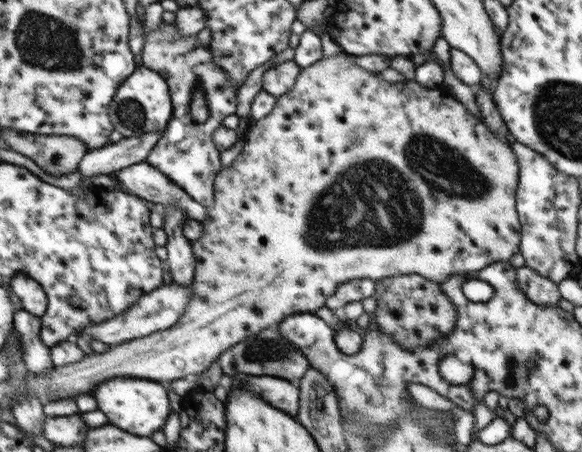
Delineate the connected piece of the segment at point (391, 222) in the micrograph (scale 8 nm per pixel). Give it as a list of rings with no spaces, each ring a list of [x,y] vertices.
[[[338,53],[333,55],[332,57],[323,57],[320,61],[309,65],[302,69],[302,71],[298,74],[296,78],[296,83],[293,85],[293,88],[290,91],[287,91],[284,95],[281,95],[278,99],[276,99],[276,104],[274,105],[274,110],[272,110],[266,117],[258,120],[250,121],[247,129],[247,134],[243,137],[243,148],[242,151],[238,154],[238,157],[232,162],[232,165],[228,167],[224,167],[220,173],[217,174],[216,177],[216,198],[214,203],[211,206],[207,207],[208,217],[204,218],[201,221],[203,225],[203,234],[201,238],[195,239],[192,242],[193,246],[193,254],[195,259],[195,272],[193,277],[193,282],[191,283],[191,290],[193,291],[193,298],[190,299],[190,303],[188,303],[188,307],[184,313],[182,313],[182,317],[178,319],[178,322],[175,323],[173,327],[169,329],[148,335],[144,338],[134,339],[125,343],[120,344],[120,346],[110,346],[108,347],[108,351],[104,353],[94,353],[93,355],[86,355],[84,359],[80,359],[80,362],[70,364],[70,366],[65,367],[54,367],[46,376],[36,376],[36,374],[30,374],[28,372],[28,376],[26,376],[26,380],[24,380],[23,386],[28,388],[28,391],[32,391],[36,397],[39,397],[39,400],[46,403],[48,401],[56,401],[56,399],[63,398],[72,398],[74,395],[84,395],[90,394],[92,390],[96,390],[98,385],[108,381],[108,379],[116,379],[118,377],[126,377],[132,379],[146,379],[154,382],[160,382],[163,384],[172,383],[174,380],[178,380],[181,378],[186,378],[187,376],[200,374],[207,370],[211,366],[213,362],[216,362],[226,350],[230,350],[230,348],[234,348],[236,344],[241,343],[242,341],[250,338],[252,335],[256,335],[263,331],[264,329],[270,328],[272,326],[276,326],[278,323],[282,322],[286,317],[295,314],[302,313],[310,313],[315,314],[316,310],[320,309],[324,304],[326,304],[326,300],[330,298],[330,296],[336,291],[336,288],[347,281],[352,279],[372,279],[375,282],[378,279],[384,279],[385,277],[392,277],[394,275],[410,275],[411,273],[416,273],[429,279],[430,281],[443,282],[446,278],[453,276],[454,274],[464,274],[468,273],[468,271],[480,271],[484,269],[486,266],[496,263],[496,262],[508,262],[510,257],[514,255],[514,253],[519,252],[519,245],[521,240],[521,223],[519,220],[519,215],[516,211],[516,188],[518,187],[519,182],[519,167],[517,162],[516,154],[513,152],[510,144],[504,143],[501,139],[498,139],[491,131],[490,128],[481,120],[474,116],[471,112],[469,112],[460,101],[451,95],[443,95],[439,94],[437,87],[426,87],[422,84],[419,84],[415,79],[414,80],[403,80],[402,82],[390,83],[385,79],[382,79],[379,76],[379,72],[374,71],[366,71],[363,67],[356,65],[351,62],[349,58],[349,54]]]

